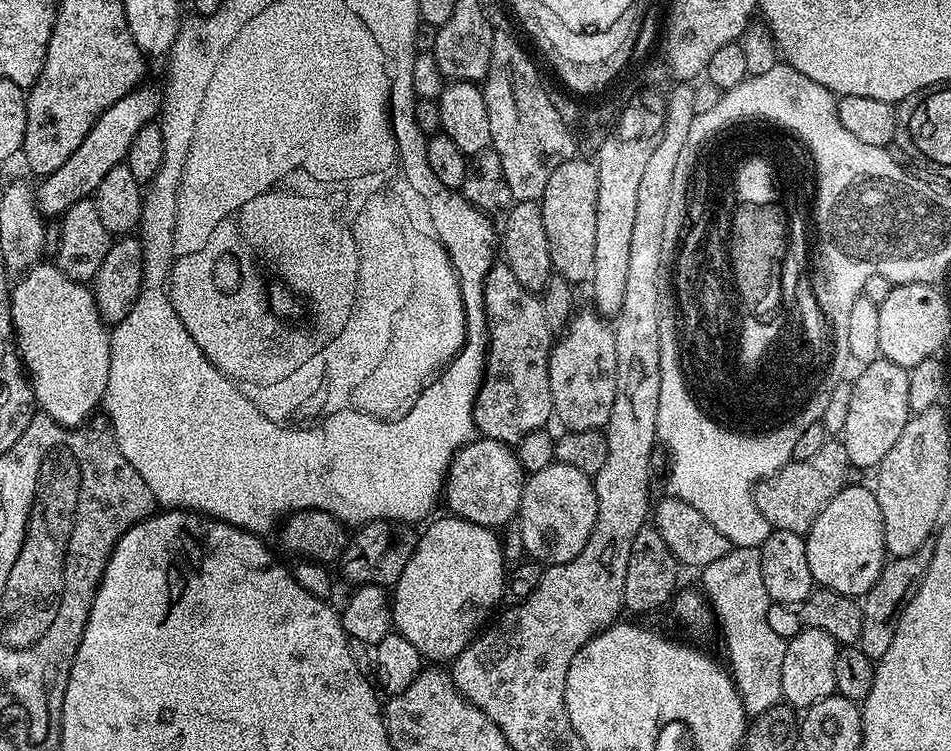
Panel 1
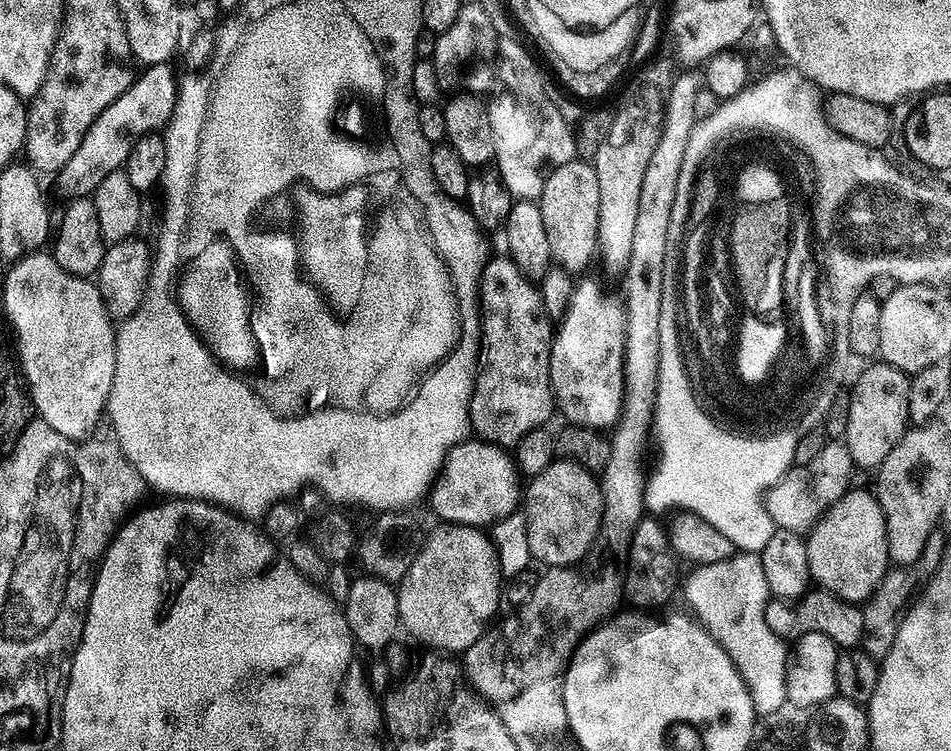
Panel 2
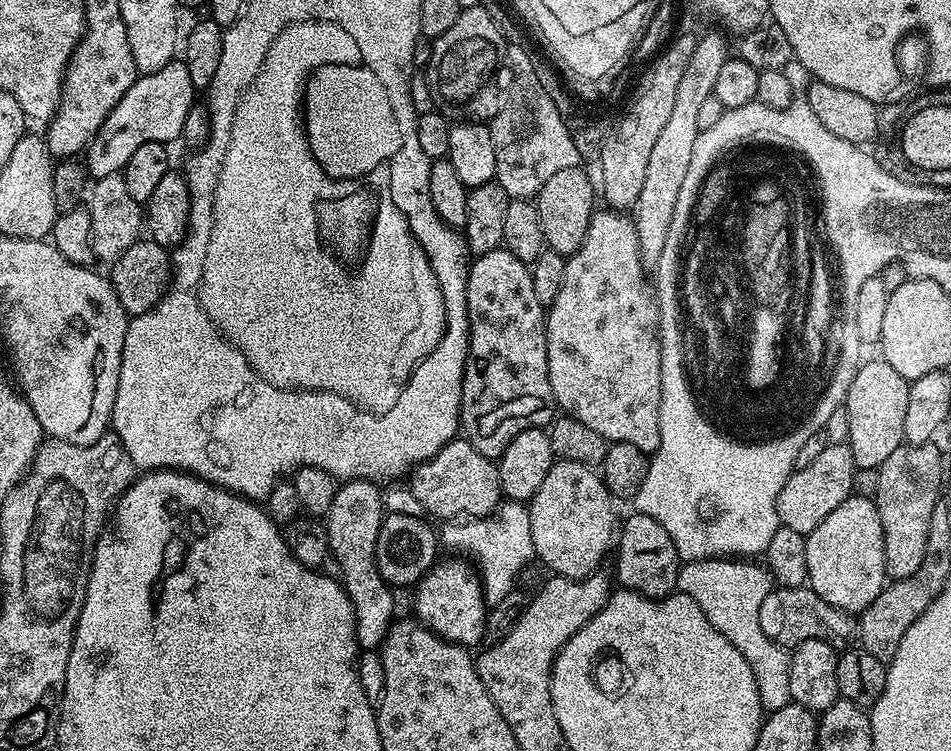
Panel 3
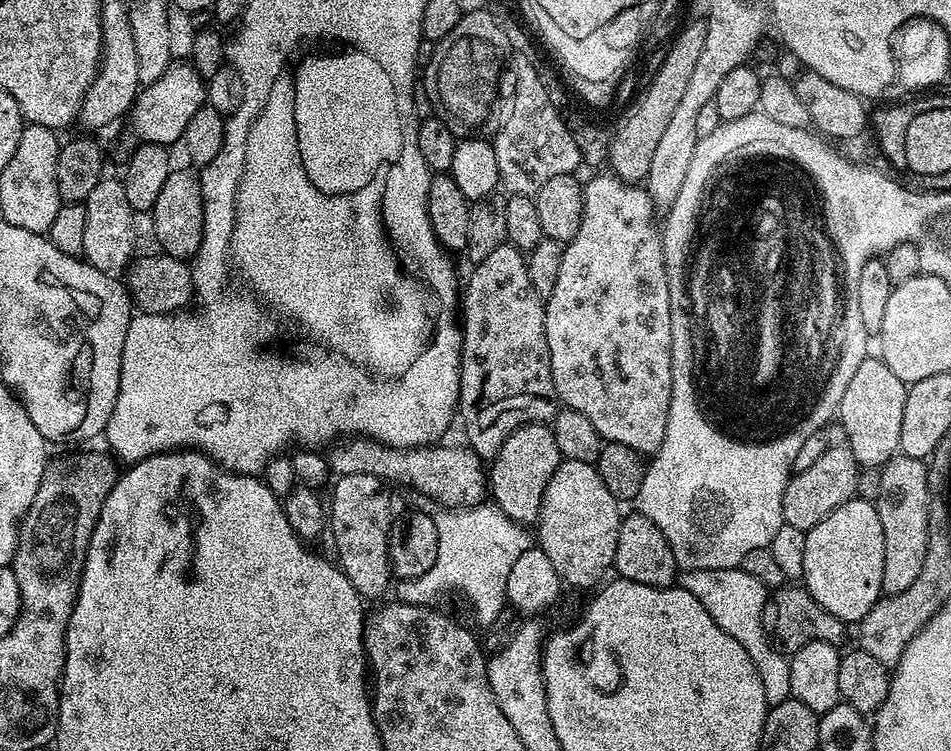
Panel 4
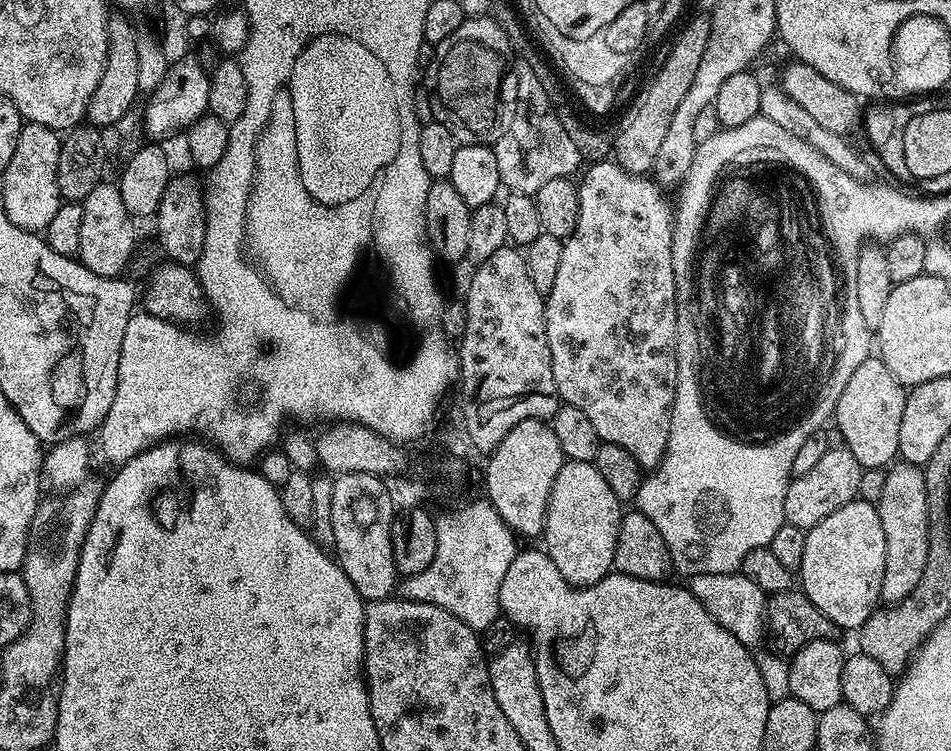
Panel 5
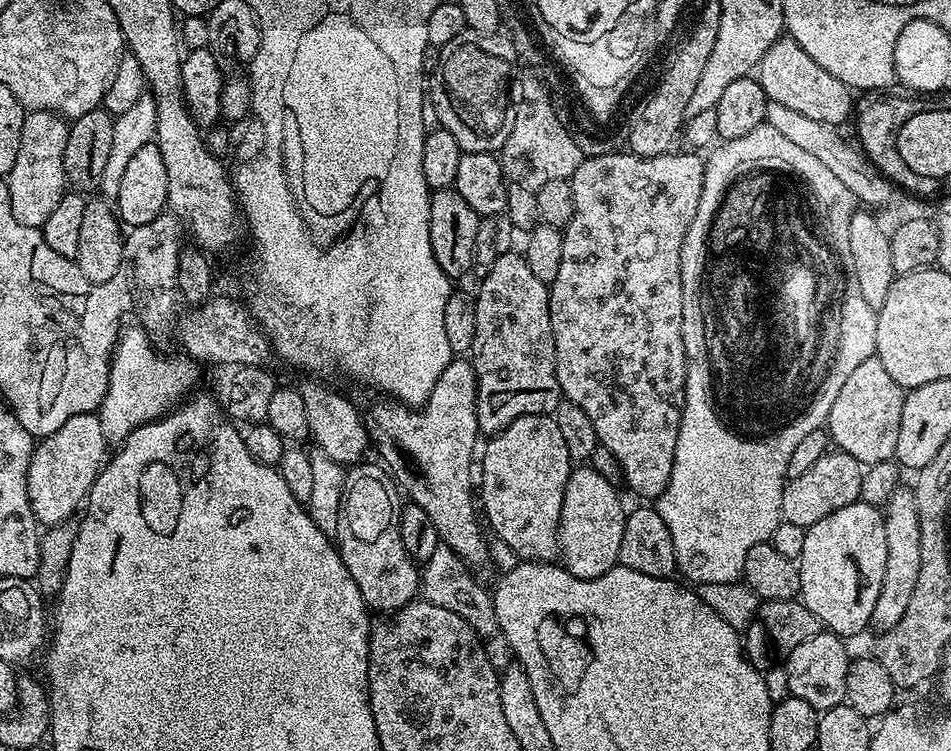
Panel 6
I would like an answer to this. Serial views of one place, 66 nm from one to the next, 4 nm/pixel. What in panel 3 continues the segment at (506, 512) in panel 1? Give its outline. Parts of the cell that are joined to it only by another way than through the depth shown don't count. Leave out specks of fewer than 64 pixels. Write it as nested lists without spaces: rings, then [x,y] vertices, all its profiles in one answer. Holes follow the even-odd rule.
[[[457,438],[438,450],[434,458],[416,465],[410,473],[412,496],[440,522],[490,515],[502,503],[497,461],[486,458],[467,438]]]

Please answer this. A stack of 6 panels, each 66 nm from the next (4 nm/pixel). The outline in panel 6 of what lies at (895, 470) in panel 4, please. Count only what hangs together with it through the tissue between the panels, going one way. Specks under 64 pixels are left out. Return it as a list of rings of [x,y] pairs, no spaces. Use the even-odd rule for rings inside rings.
[[[901,486],[894,490],[890,502],[883,509],[884,525],[886,526],[886,574],[882,574],[882,590],[878,590],[878,602],[874,605],[871,627],[877,633],[898,626],[902,614],[906,614],[906,605],[914,594],[914,586],[918,583],[918,570],[922,570],[922,530],[918,526],[918,502],[914,502],[911,487]]]

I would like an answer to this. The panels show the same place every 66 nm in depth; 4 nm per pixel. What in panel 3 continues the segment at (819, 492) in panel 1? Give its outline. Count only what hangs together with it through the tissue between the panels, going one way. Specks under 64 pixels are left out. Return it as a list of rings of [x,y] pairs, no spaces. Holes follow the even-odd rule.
[[[828,443],[822,454],[814,458],[814,462],[796,468],[782,486],[776,499],[781,525],[790,530],[798,530],[798,534],[807,537],[832,511],[838,510],[838,506],[842,506],[842,502],[846,502],[853,495],[852,479],[856,470],[852,451],[847,444]]]

